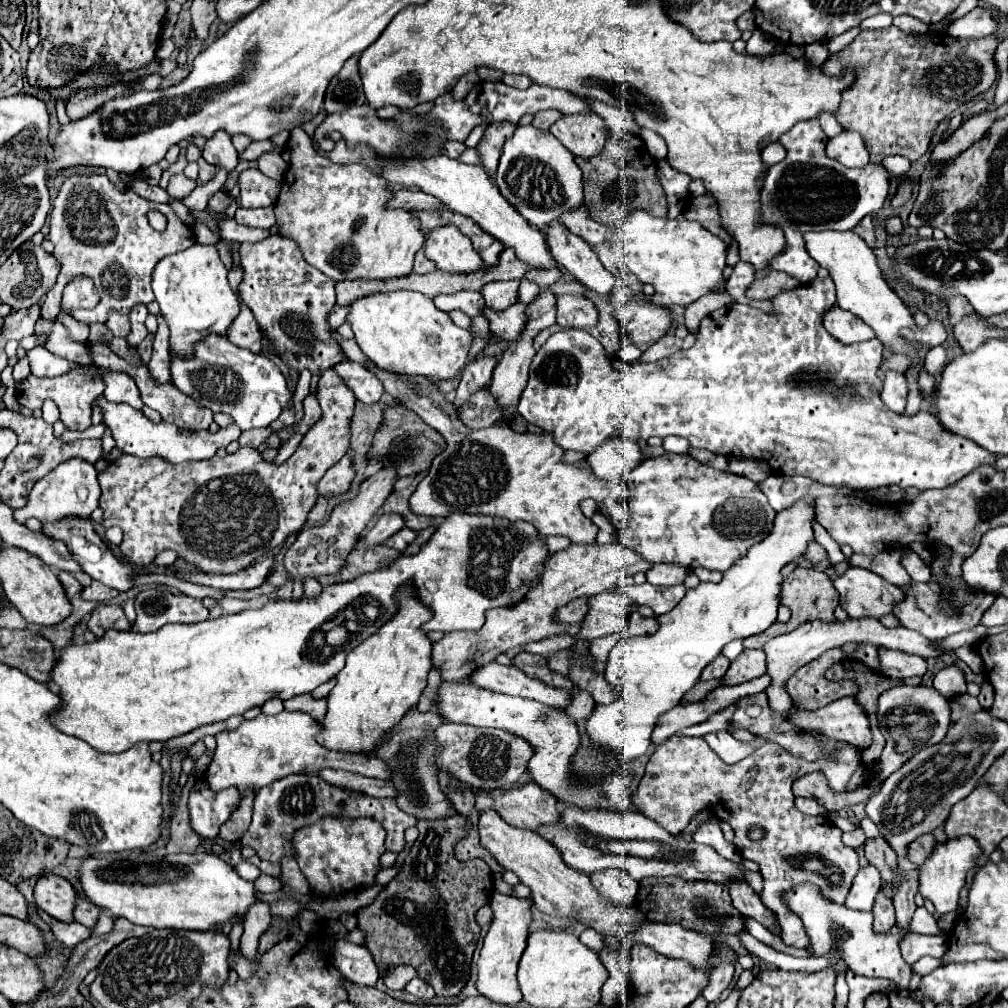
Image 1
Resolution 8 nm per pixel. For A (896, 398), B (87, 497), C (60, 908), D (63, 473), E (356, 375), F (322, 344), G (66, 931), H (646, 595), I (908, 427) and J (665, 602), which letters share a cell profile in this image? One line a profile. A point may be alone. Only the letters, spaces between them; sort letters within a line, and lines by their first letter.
A
B D
C
E
F
G
H J
I

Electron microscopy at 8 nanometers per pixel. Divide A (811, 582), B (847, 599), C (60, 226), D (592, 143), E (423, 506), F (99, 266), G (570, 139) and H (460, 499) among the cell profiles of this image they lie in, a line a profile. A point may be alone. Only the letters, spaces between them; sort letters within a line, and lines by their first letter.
A
B
C F
D G
E H

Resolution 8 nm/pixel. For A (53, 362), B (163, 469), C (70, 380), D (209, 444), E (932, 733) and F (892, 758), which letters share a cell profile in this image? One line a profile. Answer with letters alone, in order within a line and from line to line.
A
B
C
D
E F

